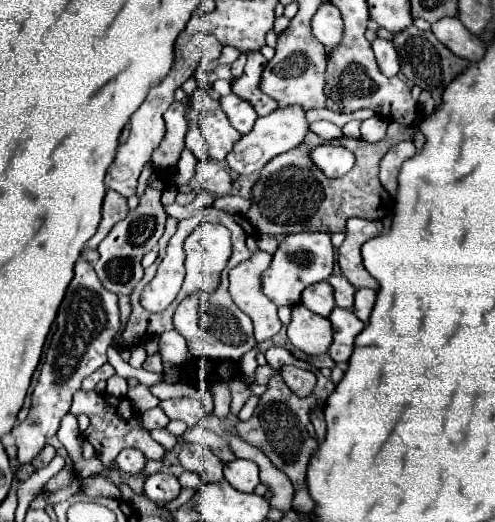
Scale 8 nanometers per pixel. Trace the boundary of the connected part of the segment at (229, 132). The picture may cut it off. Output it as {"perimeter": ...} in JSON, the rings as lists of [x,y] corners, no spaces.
{"perimeter":[[[199,87],[193,93],[193,103],[199,117],[201,133],[209,147],[209,157],[215,161],[223,161],[233,149],[233,143],[241,137],[241,133],[231,127],[229,119],[219,107],[219,101],[213,101],[205,89]]]}

